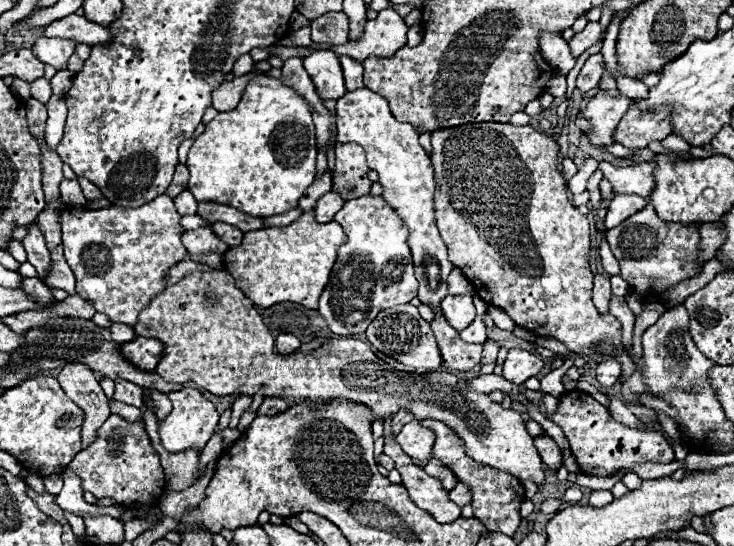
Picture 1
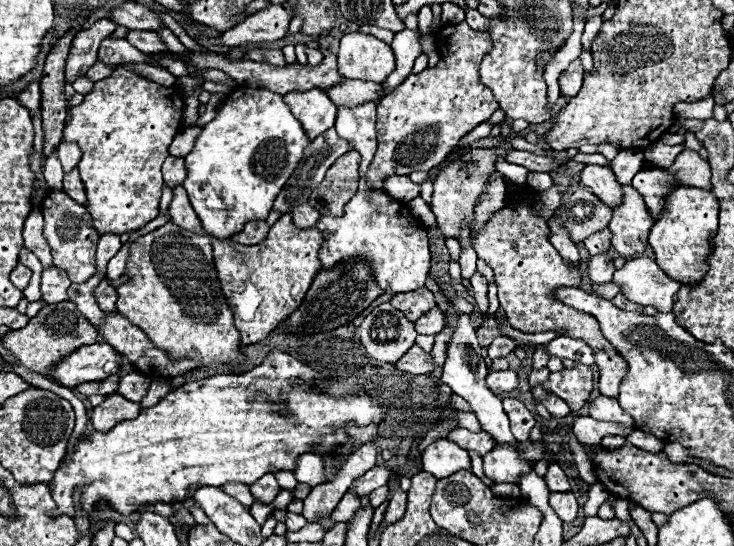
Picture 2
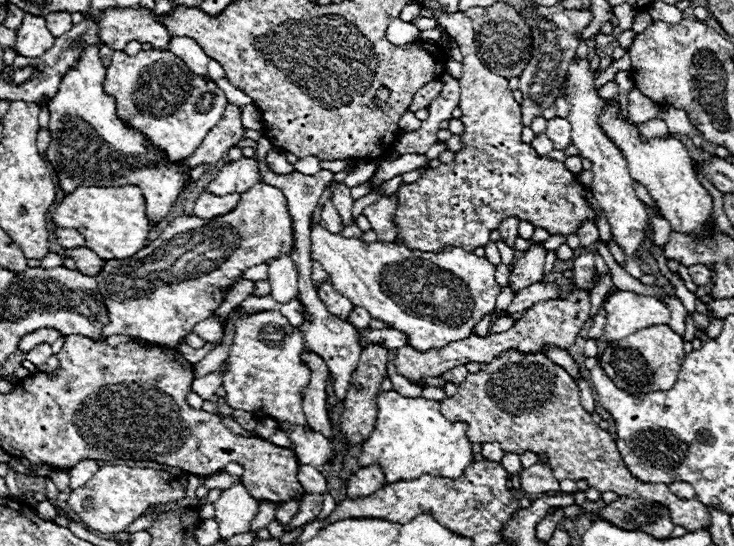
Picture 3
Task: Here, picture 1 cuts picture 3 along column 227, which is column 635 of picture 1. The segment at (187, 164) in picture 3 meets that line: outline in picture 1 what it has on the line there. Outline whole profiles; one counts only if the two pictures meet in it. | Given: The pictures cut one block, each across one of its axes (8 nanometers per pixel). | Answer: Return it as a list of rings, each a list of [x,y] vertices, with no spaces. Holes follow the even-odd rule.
[[[630,106],[614,130],[614,140],[630,150],[642,150],[652,140],[664,140],[670,130],[670,110],[664,108],[644,114],[636,106]]]

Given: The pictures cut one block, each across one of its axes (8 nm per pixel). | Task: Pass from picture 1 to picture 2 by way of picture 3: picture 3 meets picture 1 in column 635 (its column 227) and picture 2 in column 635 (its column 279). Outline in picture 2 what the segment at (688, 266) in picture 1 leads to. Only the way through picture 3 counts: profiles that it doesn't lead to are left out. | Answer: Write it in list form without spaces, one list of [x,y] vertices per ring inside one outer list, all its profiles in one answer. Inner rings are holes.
[[[622,186],[622,202],[618,204],[618,208],[612,210],[612,222],[610,222],[610,230],[612,230],[612,246],[620,256],[626,258],[636,258],[640,254],[644,254],[644,250],[648,248],[648,234],[654,226],[654,218],[648,212],[644,198],[640,192],[634,192],[632,186]]]

